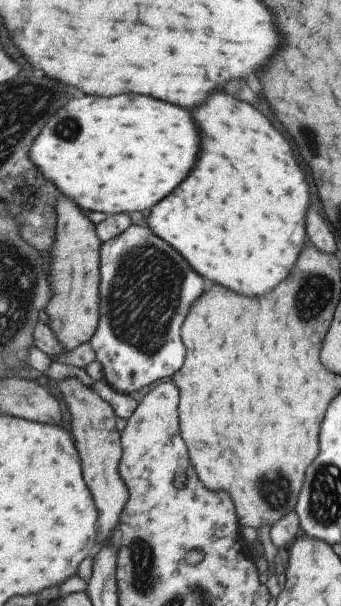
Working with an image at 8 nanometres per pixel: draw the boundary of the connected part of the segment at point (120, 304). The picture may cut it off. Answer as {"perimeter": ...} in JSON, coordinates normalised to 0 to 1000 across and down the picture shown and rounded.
{"perimeter":[[[390,370],[293,403],[287,450],[284,538],[261,568],[296,602],[302,629],[334,645],[375,650],[463,625],[501,622],[528,609],[545,583],[531,561],[534,526],[551,503],[598,480],[598,460],[575,454],[545,429],[428,371]]]}

